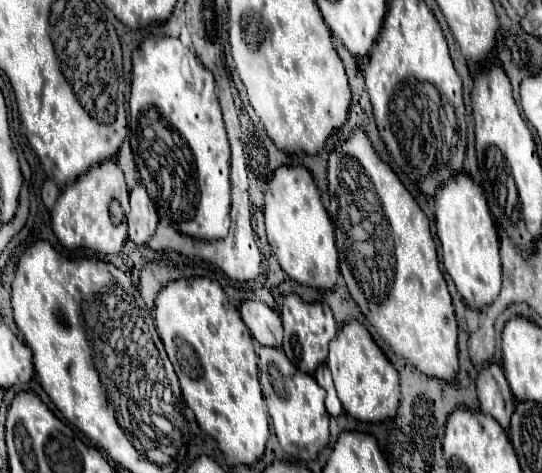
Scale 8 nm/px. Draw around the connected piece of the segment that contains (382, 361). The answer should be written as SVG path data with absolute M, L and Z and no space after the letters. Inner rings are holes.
M352 320L340 328L336 340L330 344L326 366L332 372L338 398L352 418L362 422L382 422L396 416L400 398L398 372L360 322Z

